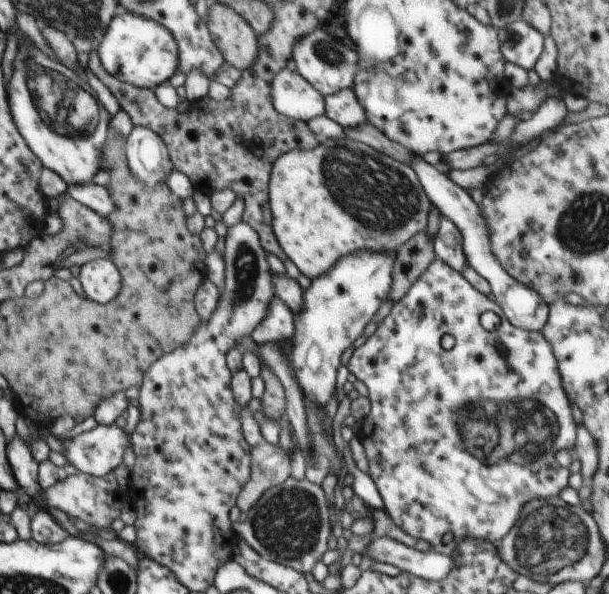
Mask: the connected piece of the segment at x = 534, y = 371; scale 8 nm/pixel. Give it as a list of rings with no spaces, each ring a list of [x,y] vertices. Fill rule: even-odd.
[[[436,258],[427,268],[424,273],[421,273],[421,276],[417,279],[416,282],[414,282],[414,285],[408,290],[408,293],[400,301],[397,301],[393,304],[389,316],[386,316],[382,323],[380,323],[374,332],[373,335],[367,338],[366,342],[357,349],[354,350],[349,363],[347,364],[347,368],[349,369],[349,373],[353,373],[357,379],[360,379],[362,383],[366,384],[366,387],[369,391],[369,399],[370,399],[370,413],[364,418],[362,421],[362,427],[360,431],[360,441],[362,445],[364,446],[367,459],[369,461],[369,476],[374,480],[374,483],[376,484],[377,490],[379,491],[379,494],[381,495],[381,498],[383,499],[383,505],[382,508],[385,511],[385,513],[392,519],[404,533],[408,533],[408,535],[412,535],[412,537],[416,537],[416,539],[424,539],[424,541],[428,541],[430,543],[431,547],[430,549],[434,550],[435,552],[451,556],[452,552],[455,551],[455,547],[464,539],[466,536],[472,536],[477,537],[489,542],[499,543],[503,537],[509,533],[510,529],[514,527],[518,521],[519,517],[521,516],[521,513],[523,511],[523,508],[525,507],[525,504],[527,504],[529,501],[535,500],[535,499],[548,499],[548,498],[556,498],[558,497],[558,494],[564,487],[568,486],[568,477],[570,477],[571,473],[568,469],[560,466],[558,464],[558,461],[556,460],[555,454],[558,451],[562,451],[562,449],[569,449],[571,453],[574,453],[575,449],[575,441],[577,440],[577,424],[574,422],[574,418],[572,418],[572,410],[570,409],[571,401],[568,399],[568,396],[566,395],[566,392],[564,391],[562,380],[559,374],[558,364],[556,356],[554,355],[552,346],[548,341],[546,341],[546,338],[544,337],[544,334],[542,332],[531,332],[522,328],[517,328],[513,323],[510,323],[508,321],[508,318],[504,315],[504,312],[502,311],[502,308],[496,303],[496,301],[487,295],[484,295],[483,293],[480,293],[475,287],[472,287],[470,285],[470,282],[459,272],[455,269],[452,269],[449,265],[446,265],[444,261],[442,261],[440,258]],[[485,311],[493,311],[500,317],[501,322],[499,325],[499,328],[497,328],[494,331],[487,331],[484,329],[484,327],[480,324],[480,315],[484,313]],[[444,335],[452,335],[455,339],[455,345],[452,349],[446,350],[442,345],[440,344],[440,340]],[[476,399],[494,399],[494,403],[496,403],[496,407],[494,405],[468,405],[468,403],[472,403],[472,401],[476,401]],[[464,443],[468,445],[468,451],[472,451],[472,455],[476,455],[476,457],[484,457],[484,461],[486,463],[496,463],[496,461],[514,461],[514,463],[520,463],[520,465],[524,465],[524,467],[520,467],[520,465],[514,465],[514,463],[496,463],[496,465],[484,465],[482,461],[478,461],[476,457],[472,457],[466,449],[464,449]],[[446,533],[452,533],[453,538],[449,543],[444,543],[444,535]]]

